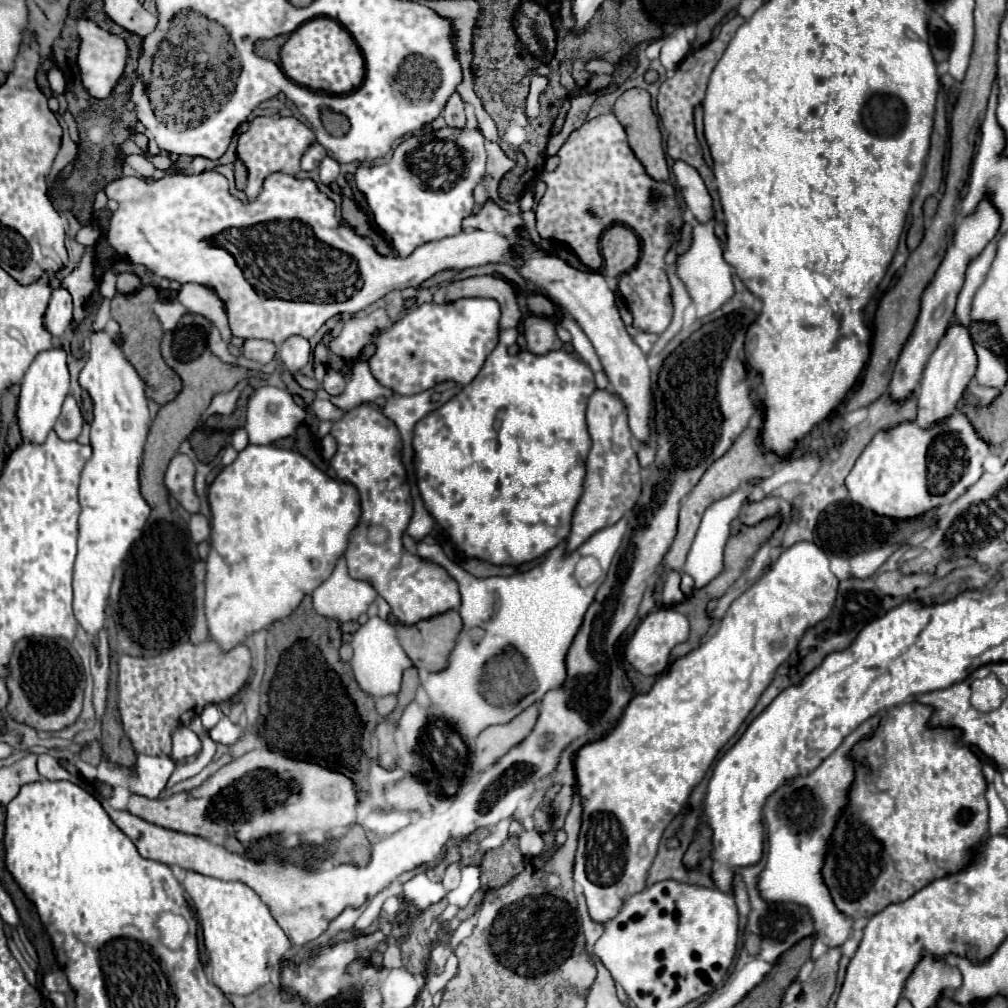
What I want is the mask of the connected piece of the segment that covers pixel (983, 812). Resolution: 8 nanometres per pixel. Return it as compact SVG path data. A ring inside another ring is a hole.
M909 701L887 709L871 737L865 737L849 751L855 761L855 779L847 791L847 809L843 807L829 851L821 869L835 907L851 919L873 917L891 903L901 903L935 879L941 879L969 863L969 853L979 843L989 825L985 801L985 777L977 755L959 745L959 729L931 727L931 705Z

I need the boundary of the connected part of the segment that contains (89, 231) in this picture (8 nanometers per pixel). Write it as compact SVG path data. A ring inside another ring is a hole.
M81 227L81 231L77 233L77 237L75 237L75 241L77 243L81 243L81 245L87 245L87 247L93 247L95 243L97 243L97 239L99 239L99 233L97 233L97 227Z

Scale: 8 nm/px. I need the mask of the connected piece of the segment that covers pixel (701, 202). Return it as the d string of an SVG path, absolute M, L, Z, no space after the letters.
M677 161L673 165L673 173L677 179L677 185L681 189L681 195L685 199L685 205L693 211L699 223L707 223L713 217L713 199L699 175L699 171L685 161Z

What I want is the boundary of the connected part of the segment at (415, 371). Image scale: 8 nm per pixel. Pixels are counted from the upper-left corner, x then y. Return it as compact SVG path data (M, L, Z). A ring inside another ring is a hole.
M457 299L451 303L435 305L435 303L423 303L415 309L411 309L407 315L403 315L397 321L391 321L385 309L375 309L365 317L351 317L345 321L343 331L329 343L329 349L339 355L345 361L343 375L351 373L351 363L355 363L365 345L375 345L375 353L367 359L369 369L373 377L387 389L399 395L415 395L427 389L433 389L441 381L455 381L457 385L471 383L479 369L483 367L483 361L487 355L497 347L499 343L499 305L497 301L489 299Z

